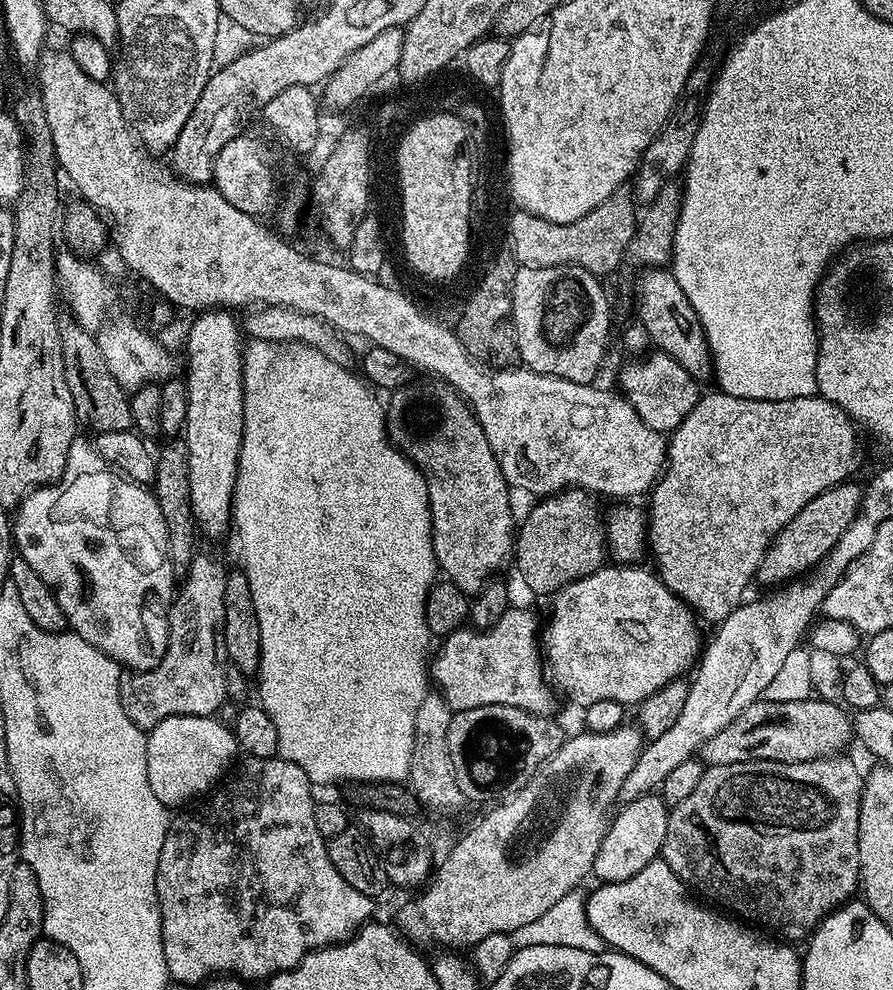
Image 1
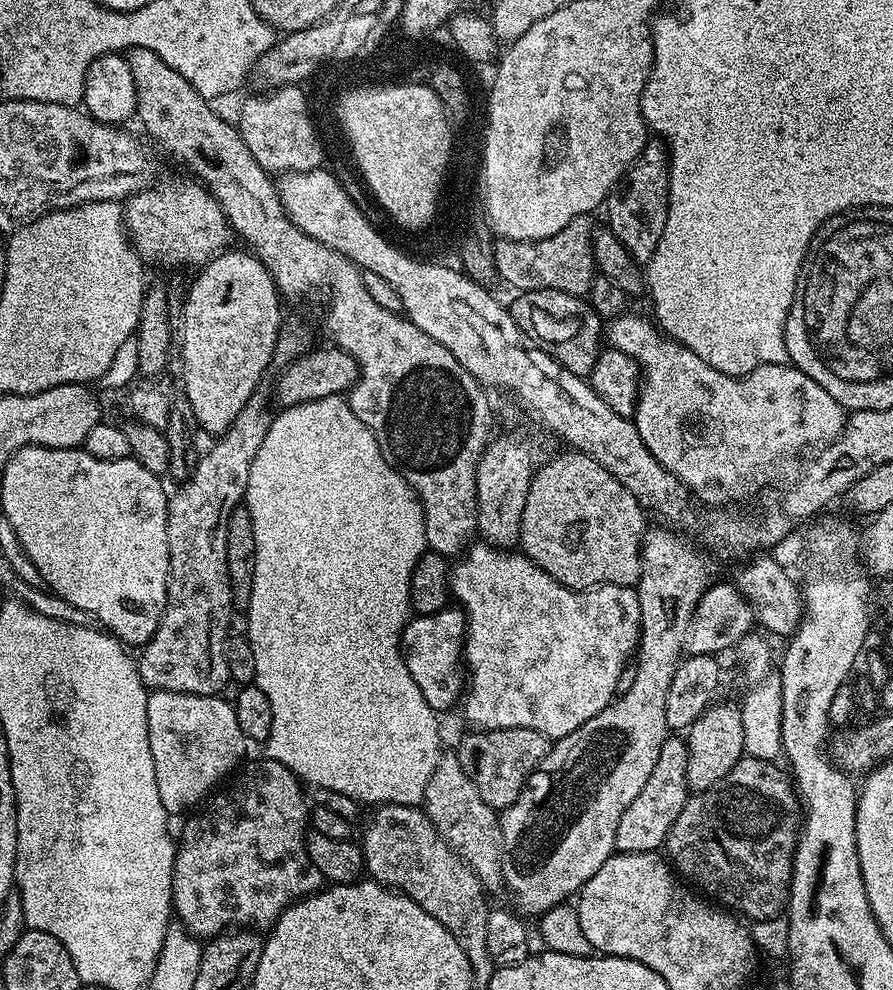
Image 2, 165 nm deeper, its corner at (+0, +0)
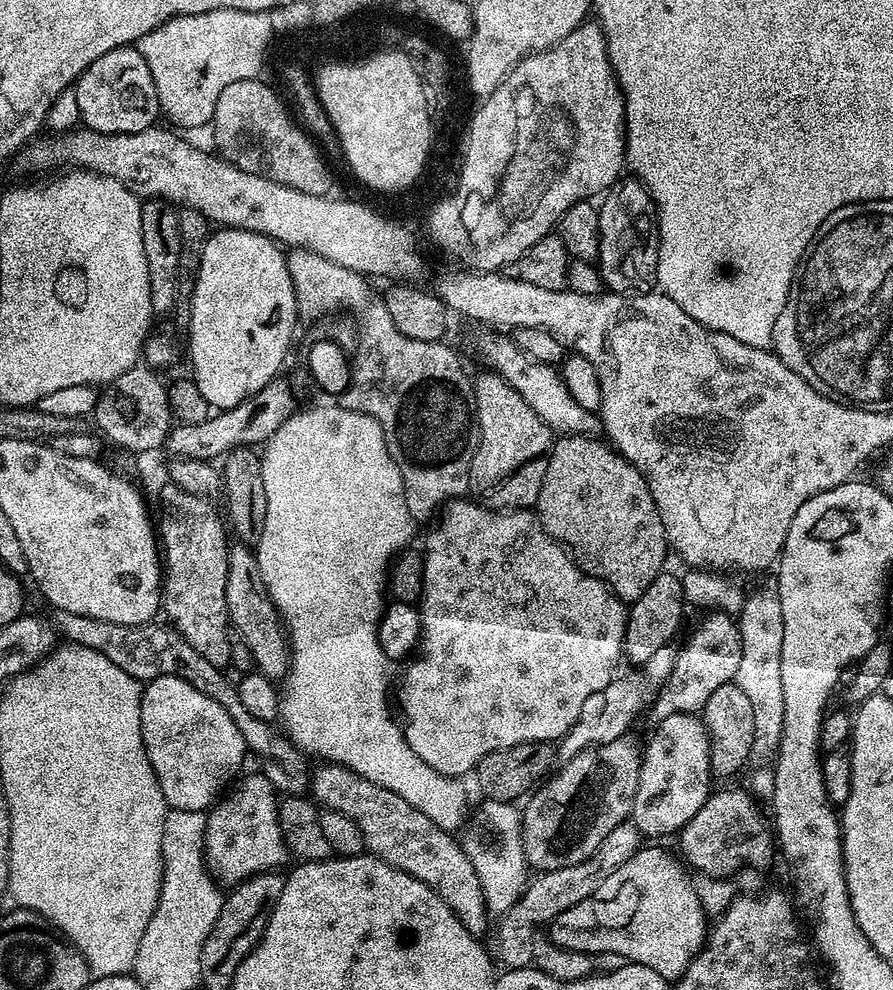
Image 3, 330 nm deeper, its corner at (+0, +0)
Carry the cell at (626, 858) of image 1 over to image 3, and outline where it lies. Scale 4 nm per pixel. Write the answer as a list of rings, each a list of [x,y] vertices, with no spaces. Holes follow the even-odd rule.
[[[690,712],[667,713],[668,717],[652,732],[642,748],[638,790],[630,823],[640,831],[641,837],[668,836],[680,829],[702,810],[713,791],[714,773],[710,766],[710,742],[703,719]]]

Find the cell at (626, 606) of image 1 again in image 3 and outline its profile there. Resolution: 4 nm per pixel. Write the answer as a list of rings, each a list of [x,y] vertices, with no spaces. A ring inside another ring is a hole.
[[[453,498],[443,505],[435,524],[436,528],[430,529],[424,540],[425,549],[422,552],[424,589],[418,601],[420,639],[418,651],[407,661],[408,669],[404,672],[402,727],[410,750],[414,750],[426,766],[434,766],[434,770],[443,776],[464,778],[482,758],[486,758],[486,754],[494,750],[535,740],[556,742],[572,729],[578,714],[582,714],[582,702],[586,702],[590,694],[598,694],[617,675],[616,663],[621,663],[624,650],[626,608],[601,580],[586,575],[577,564],[573,564],[572,557],[554,537],[545,534],[544,527],[531,511],[497,510],[468,498]]]

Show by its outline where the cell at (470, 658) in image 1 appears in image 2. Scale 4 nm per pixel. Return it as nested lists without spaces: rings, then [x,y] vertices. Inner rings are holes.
[[[449,606],[429,616],[413,615],[404,627],[402,651],[406,670],[410,670],[410,678],[414,678],[414,682],[418,682],[418,690],[422,690],[422,698],[426,698],[426,702],[437,714],[444,714],[447,708],[452,708],[455,704],[457,707],[461,699],[462,689],[466,684],[462,675],[465,631],[464,610],[459,606]]]

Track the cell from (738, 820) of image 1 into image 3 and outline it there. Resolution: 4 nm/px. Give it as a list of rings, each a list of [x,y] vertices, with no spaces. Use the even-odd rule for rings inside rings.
[[[744,788],[713,791],[702,810],[678,833],[683,859],[705,877],[728,878],[743,868],[766,869],[772,860],[772,848],[774,852],[774,836],[769,821],[767,824],[760,817],[759,807],[752,793]]]

